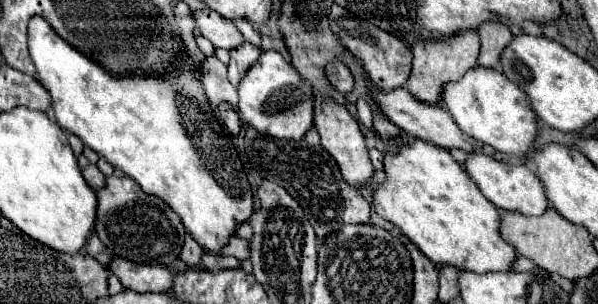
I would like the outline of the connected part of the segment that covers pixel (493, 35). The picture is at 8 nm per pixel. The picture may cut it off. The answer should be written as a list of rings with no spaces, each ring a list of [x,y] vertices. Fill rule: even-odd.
[[[485,21],[479,27],[479,37],[481,37],[479,65],[495,67],[499,63],[499,53],[511,41],[511,29],[505,27],[501,21]]]

